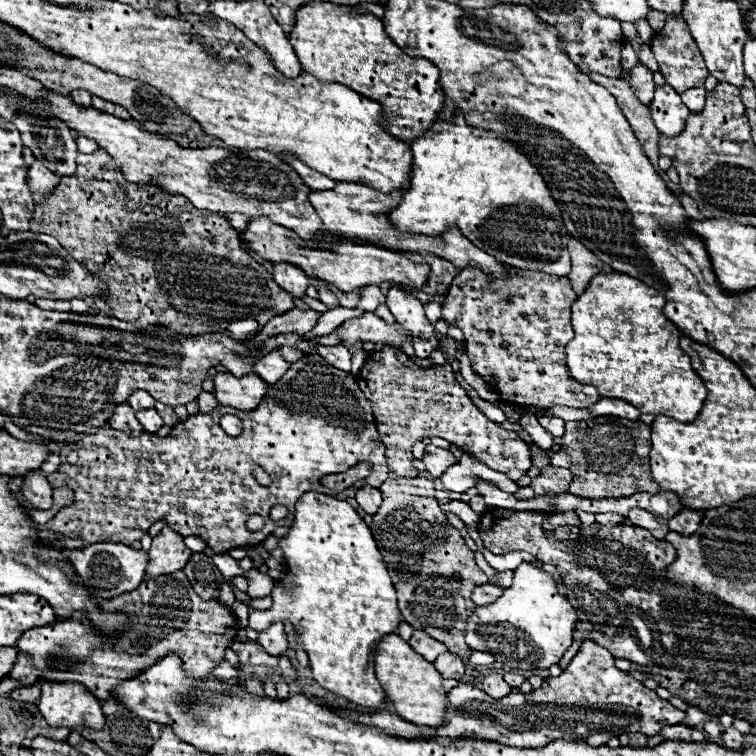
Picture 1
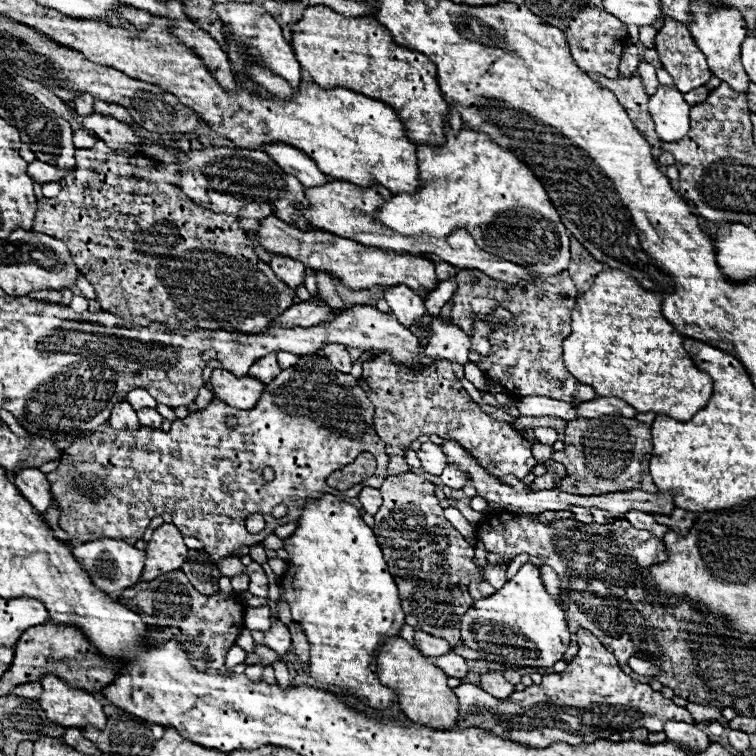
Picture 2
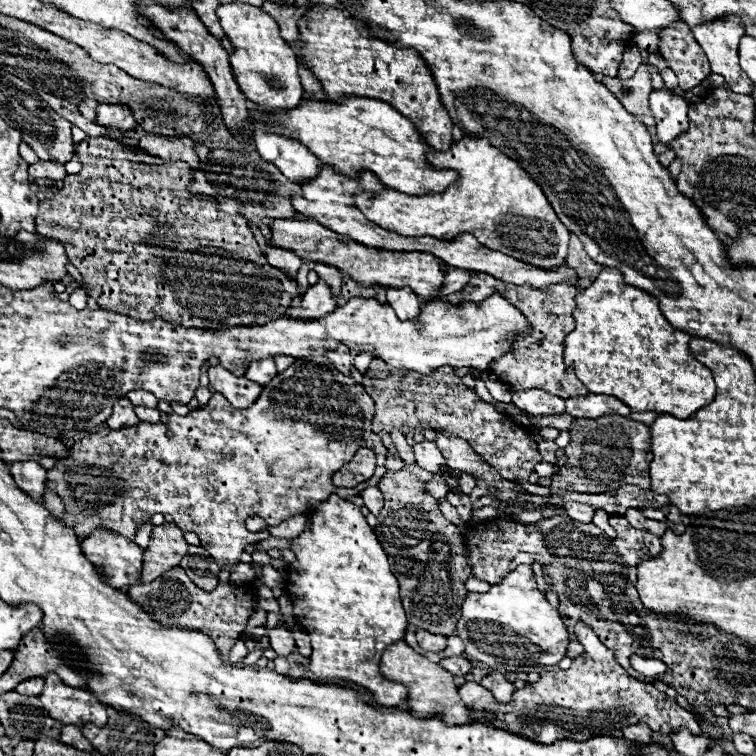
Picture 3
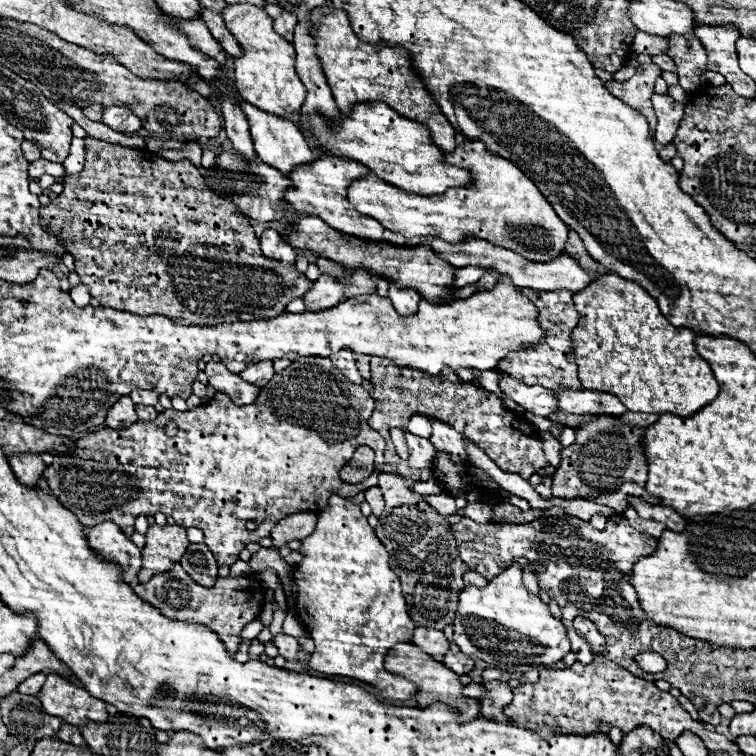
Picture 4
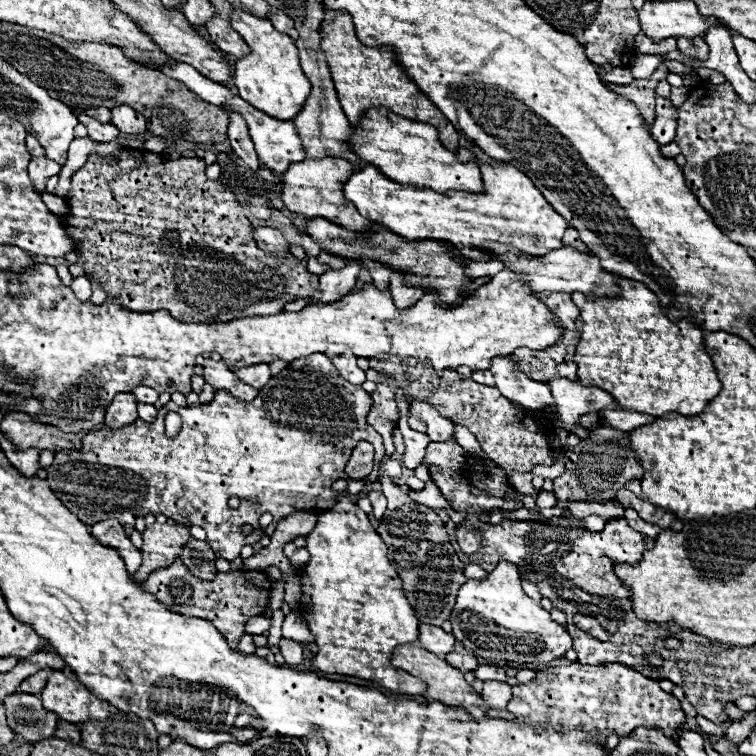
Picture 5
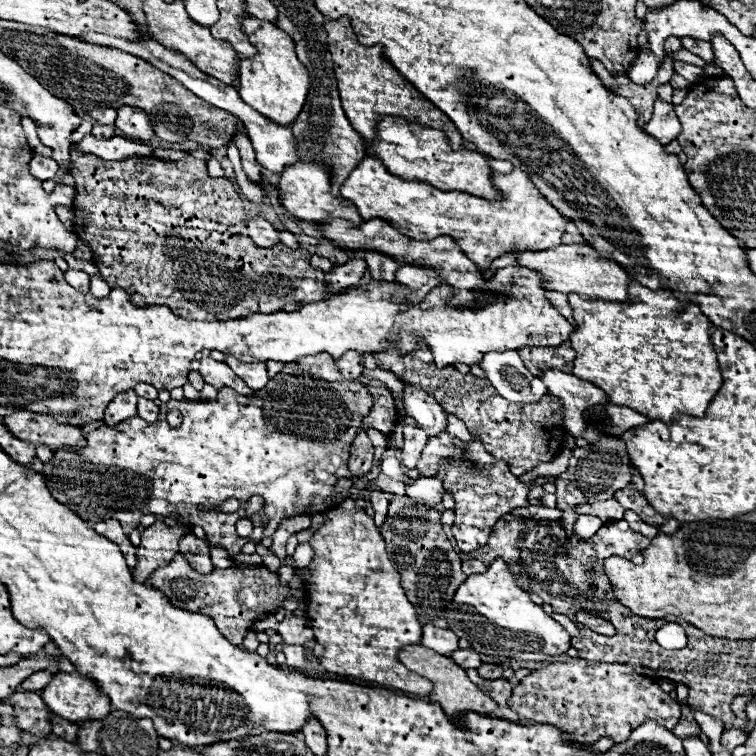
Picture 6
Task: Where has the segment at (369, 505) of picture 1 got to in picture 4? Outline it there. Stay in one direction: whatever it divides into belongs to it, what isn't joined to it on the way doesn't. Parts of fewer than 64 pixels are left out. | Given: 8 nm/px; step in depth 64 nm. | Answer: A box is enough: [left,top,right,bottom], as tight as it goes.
[366,486,384,516]

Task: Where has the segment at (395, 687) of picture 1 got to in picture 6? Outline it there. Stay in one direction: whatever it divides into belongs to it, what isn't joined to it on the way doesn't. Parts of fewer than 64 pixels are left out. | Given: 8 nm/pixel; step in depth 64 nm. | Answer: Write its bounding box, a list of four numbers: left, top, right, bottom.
[400,646,498,720]

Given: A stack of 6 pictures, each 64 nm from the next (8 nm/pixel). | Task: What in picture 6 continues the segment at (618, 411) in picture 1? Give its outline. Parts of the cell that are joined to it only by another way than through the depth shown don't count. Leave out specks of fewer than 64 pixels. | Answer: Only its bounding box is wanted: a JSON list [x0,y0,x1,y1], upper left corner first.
[540,370,608,437]

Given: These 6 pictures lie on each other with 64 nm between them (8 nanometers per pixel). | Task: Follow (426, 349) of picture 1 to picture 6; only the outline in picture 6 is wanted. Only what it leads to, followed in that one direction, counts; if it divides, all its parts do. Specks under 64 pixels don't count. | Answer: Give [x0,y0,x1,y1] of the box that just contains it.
[396,264,442,302]

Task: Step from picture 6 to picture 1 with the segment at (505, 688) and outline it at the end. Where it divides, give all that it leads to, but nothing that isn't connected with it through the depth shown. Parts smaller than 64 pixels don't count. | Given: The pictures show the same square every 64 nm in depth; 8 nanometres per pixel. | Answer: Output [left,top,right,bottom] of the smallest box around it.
[482,674,512,698]

